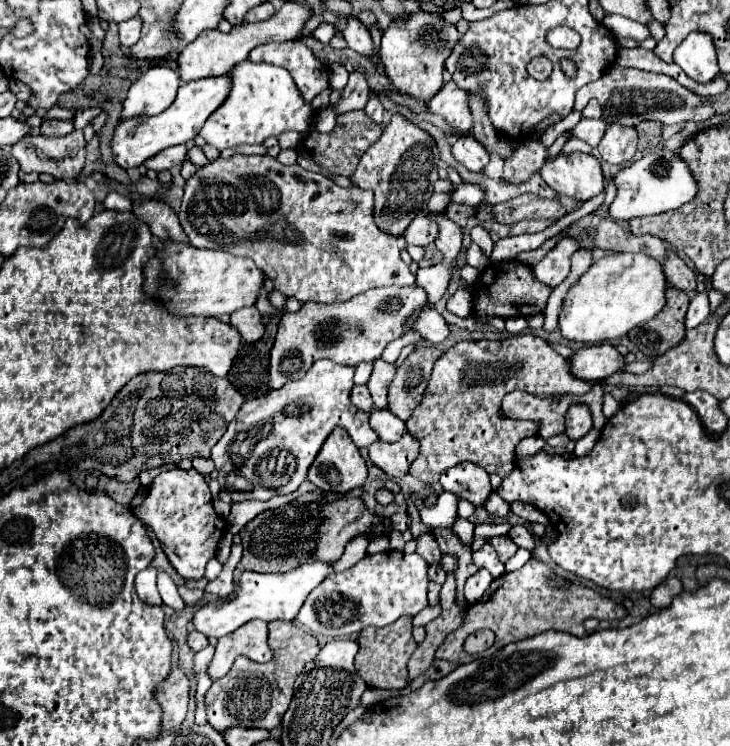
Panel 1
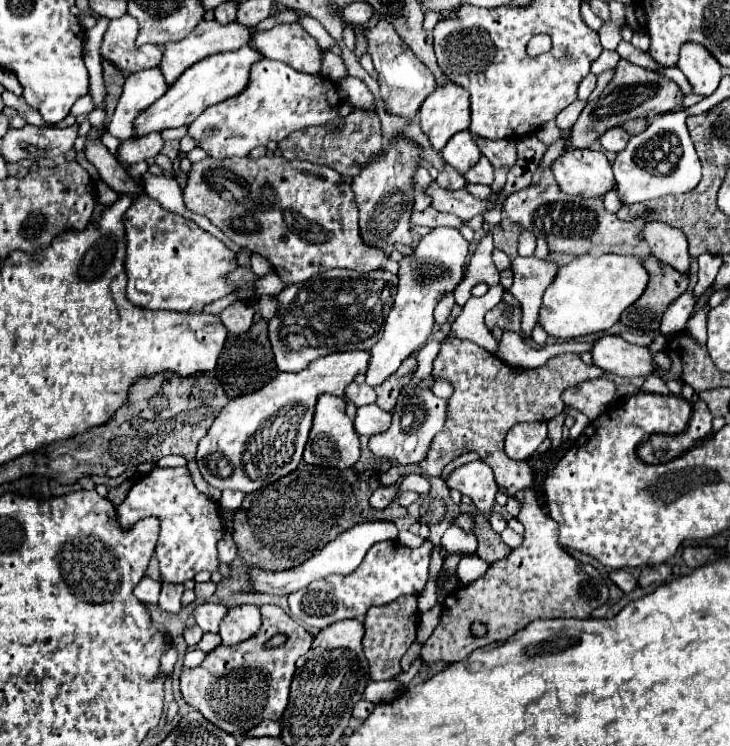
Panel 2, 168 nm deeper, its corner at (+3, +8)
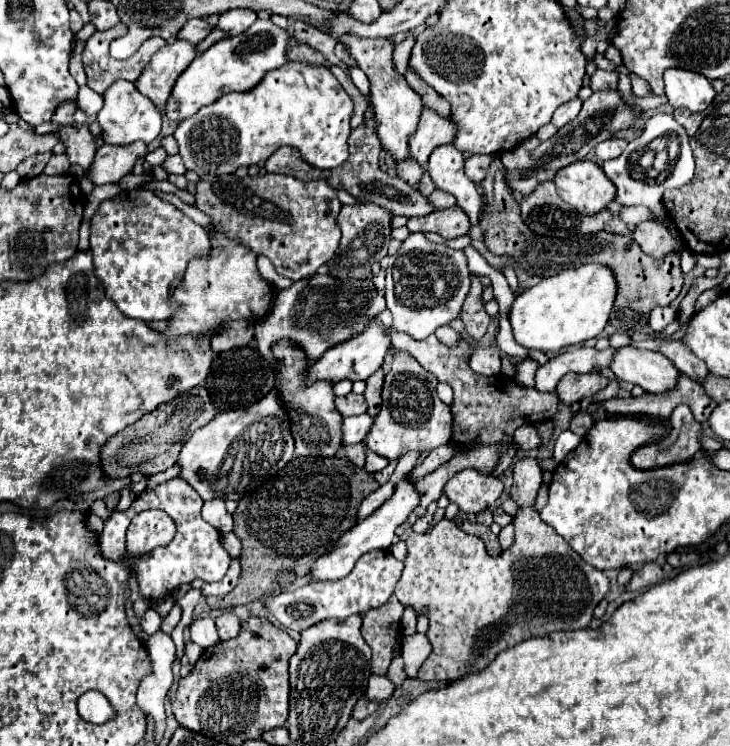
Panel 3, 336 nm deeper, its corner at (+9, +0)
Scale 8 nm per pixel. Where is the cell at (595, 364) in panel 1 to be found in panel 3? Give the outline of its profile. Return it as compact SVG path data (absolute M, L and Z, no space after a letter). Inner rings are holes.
M632 346L620 348L610 368L618 380L638 384L650 394L662 394L676 388L680 378L680 372L664 354Z

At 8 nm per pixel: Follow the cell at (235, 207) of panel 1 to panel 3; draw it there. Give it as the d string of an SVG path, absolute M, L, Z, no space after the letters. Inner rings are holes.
M202 176L196 190L196 208L214 220L216 230L238 238L256 254L264 254L278 274L302 280L324 266L336 252L340 230L336 216L342 208L336 190L324 180L302 182L294 176Z

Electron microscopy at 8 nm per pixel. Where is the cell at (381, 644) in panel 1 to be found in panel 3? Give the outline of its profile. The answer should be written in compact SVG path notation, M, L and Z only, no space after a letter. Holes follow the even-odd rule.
M390 596L390 600L364 614L362 622L362 636L366 644L372 648L372 674L386 674L390 660L392 660L392 648L394 642L400 638L400 618L402 618L404 606L398 602L398 598Z

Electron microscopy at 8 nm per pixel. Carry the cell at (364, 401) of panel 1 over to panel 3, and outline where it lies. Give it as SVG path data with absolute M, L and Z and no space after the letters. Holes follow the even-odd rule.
M346 394L336 398L336 408L342 416L358 416L366 412L366 400L364 396L356 396L356 394Z

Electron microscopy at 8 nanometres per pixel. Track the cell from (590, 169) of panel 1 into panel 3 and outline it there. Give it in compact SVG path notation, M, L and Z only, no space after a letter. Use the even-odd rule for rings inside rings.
M588 160L558 170L554 182L564 202L572 204L582 214L598 214L616 194L616 186L606 178L604 170Z

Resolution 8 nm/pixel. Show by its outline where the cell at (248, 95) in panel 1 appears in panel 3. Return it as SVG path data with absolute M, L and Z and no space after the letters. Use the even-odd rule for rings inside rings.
M286 62L266 74L266 78L246 94L226 94L204 106L194 116L182 120L174 132L186 170L198 176L234 174L240 166L266 162L280 146L296 148L304 160L316 168L336 168L348 158L348 136L352 132L350 118L354 114L352 98L342 90L328 66L312 66L308 62Z

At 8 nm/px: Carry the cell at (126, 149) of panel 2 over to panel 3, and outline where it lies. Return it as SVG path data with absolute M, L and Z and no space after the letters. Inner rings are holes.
M134 142L128 146L102 146L98 148L94 162L90 166L90 170L86 172L86 176L90 176L90 180L94 184L110 184L110 182L118 182L124 174L132 172L138 156L146 156L148 148L144 142Z

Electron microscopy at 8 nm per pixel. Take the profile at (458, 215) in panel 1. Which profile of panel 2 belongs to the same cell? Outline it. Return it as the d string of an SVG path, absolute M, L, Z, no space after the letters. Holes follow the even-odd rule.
M446 166L440 176L436 178L436 184L444 190L460 190L466 186L466 180L462 174L458 174L456 170L452 170L452 166Z

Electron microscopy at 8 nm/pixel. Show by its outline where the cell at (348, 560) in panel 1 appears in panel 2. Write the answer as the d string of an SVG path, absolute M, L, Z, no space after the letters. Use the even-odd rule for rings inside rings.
M400 478L394 486L380 486L380 488L370 496L370 506L376 508L376 510L384 510L384 508L392 502L392 498L396 496L396 492L398 492L398 488L400 488L400 482L402 482L402 478Z

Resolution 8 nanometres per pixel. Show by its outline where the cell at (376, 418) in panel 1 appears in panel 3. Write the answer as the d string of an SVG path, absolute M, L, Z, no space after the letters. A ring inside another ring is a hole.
M360 414L360 416L350 416L342 420L342 444L356 444L366 438L372 426L372 416Z

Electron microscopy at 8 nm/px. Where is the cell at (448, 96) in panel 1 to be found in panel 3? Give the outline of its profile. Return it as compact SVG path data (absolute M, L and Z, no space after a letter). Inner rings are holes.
M424 108L416 134L410 138L410 156L420 164L428 164L428 156L434 148L450 144L456 136L456 124L450 118L438 116L434 110Z

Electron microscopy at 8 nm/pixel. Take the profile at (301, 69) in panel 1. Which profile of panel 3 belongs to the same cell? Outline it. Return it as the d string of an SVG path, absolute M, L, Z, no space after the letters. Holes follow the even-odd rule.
M292 46L290 52L288 52L288 60L314 62L314 64L328 64L326 58L324 58L320 52L312 50L312 48L308 48L308 46Z

